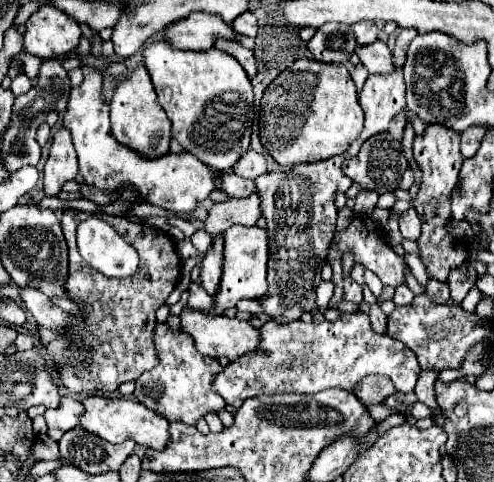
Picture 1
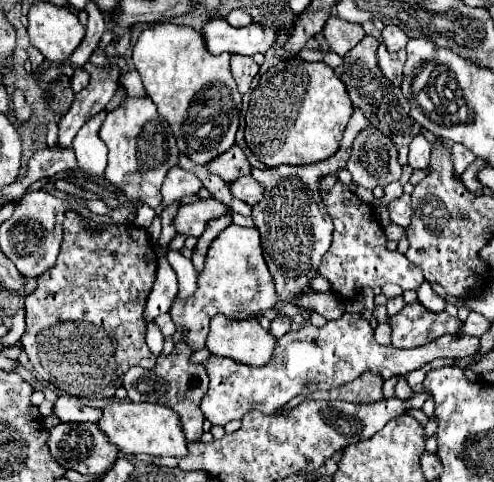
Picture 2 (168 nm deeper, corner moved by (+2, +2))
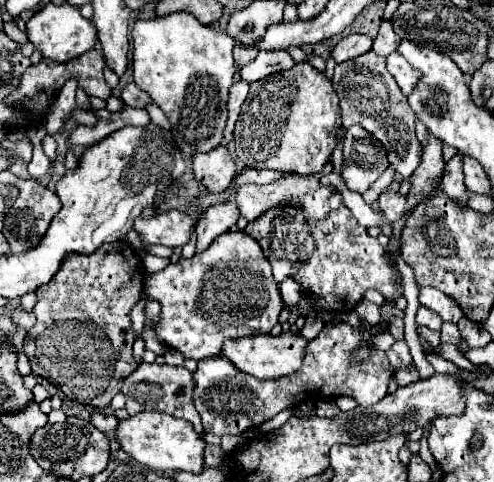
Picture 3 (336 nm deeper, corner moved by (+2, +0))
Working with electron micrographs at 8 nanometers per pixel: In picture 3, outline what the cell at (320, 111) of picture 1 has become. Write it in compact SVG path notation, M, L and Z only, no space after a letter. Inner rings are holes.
M295 64L291 70L271 74L251 84L249 98L241 106L241 116L235 124L235 152L237 158L247 168L269 168L269 170L283 170L283 172L297 172L297 174L315 174L327 162L331 152L337 146L337 132L341 124L341 108L337 102L337 94L331 86L331 80L315 70L311 64Z

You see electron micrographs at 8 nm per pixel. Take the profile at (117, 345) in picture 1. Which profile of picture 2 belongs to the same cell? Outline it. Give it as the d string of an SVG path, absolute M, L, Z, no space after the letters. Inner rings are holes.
M67 212L63 222L63 244L53 268L37 278L37 288L25 296L27 328L21 346L33 364L35 376L77 398L111 398L131 366L153 368L155 356L145 344L143 308L157 274L157 254L147 232L133 226L105 226L99 232L85 228L77 212Z

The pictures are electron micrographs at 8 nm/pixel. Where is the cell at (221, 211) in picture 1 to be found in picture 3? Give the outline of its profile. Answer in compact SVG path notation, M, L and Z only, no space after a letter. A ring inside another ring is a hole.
M167 210L151 218L135 218L133 228L143 236L145 244L163 244L169 248L189 242L195 230L195 218L183 210Z

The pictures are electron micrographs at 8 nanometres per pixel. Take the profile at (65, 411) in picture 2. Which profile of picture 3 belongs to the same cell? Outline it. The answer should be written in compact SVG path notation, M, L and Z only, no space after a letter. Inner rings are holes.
M95 412L93 416L91 416L91 422L101 430L101 432L105 432L105 434L109 434L109 432L113 432L115 430L115 426L117 426L117 418L113 416L113 414L105 414L105 412Z

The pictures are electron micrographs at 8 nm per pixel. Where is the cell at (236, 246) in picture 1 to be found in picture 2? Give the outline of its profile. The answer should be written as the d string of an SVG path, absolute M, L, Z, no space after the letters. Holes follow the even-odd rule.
M231 224L211 242L205 260L205 272L197 274L195 294L183 300L175 298L169 314L177 330L183 332L183 342L191 350L203 350L209 332L209 320L215 314L225 314L229 320L249 320L259 318L277 302L279 298L275 292L275 282L263 258L259 232L255 228L241 228Z

